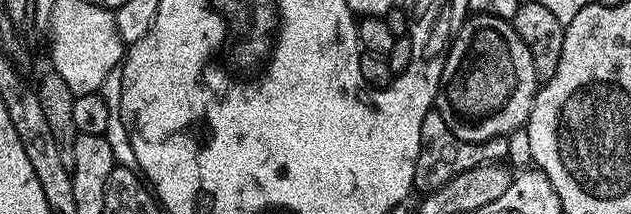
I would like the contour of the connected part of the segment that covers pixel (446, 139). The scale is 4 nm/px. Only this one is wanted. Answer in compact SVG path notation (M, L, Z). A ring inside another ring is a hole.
M432 108L425 120L421 120L421 148L413 172L413 187L416 191L420 190L420 195L433 194L449 184L453 176L461 176L461 172L469 172L478 166L502 163L508 152L506 137L490 138L487 142L462 142L460 138L453 136L449 124L445 124L438 109Z

